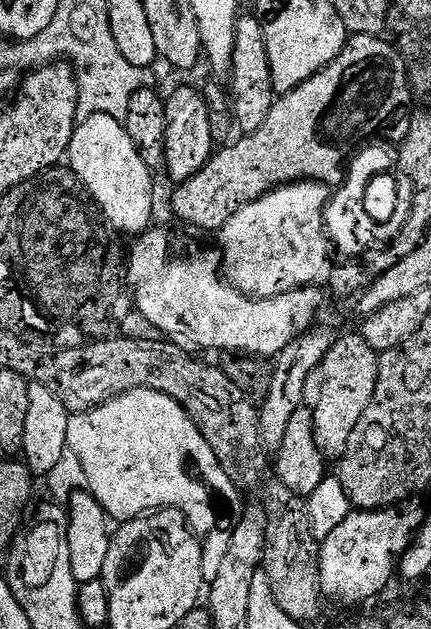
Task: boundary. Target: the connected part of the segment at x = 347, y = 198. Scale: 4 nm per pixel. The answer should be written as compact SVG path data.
M370 144L366 147L363 147L352 159L347 167L344 183L343 185L337 187L335 192L331 195L331 198L328 201L328 205L325 206L324 209L324 227L325 233L328 235L329 241L331 245L336 249L338 248L339 252L344 255L345 259L353 259L355 257L359 257L361 254L365 253L371 247L375 247L379 244L387 243L395 238L402 230L403 224L405 224L405 220L407 220L407 216L410 212L410 203L411 197L402 192L399 196L401 208L397 208L396 216L388 222L388 226L386 226L386 230L382 230L382 228L378 228L376 226L376 222L367 215L364 207L364 194L366 192L366 186L369 184L370 180L374 178L376 175L389 173L394 166L394 156L382 146L372 146L376 144Z

